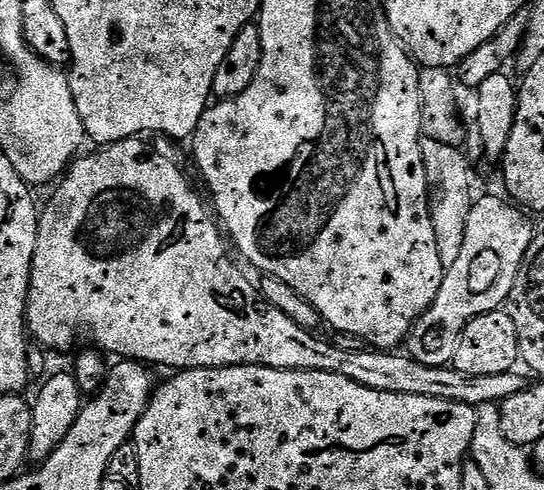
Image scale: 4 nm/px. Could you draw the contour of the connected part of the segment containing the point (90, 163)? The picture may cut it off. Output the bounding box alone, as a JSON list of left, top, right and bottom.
[27,138,525,410]

